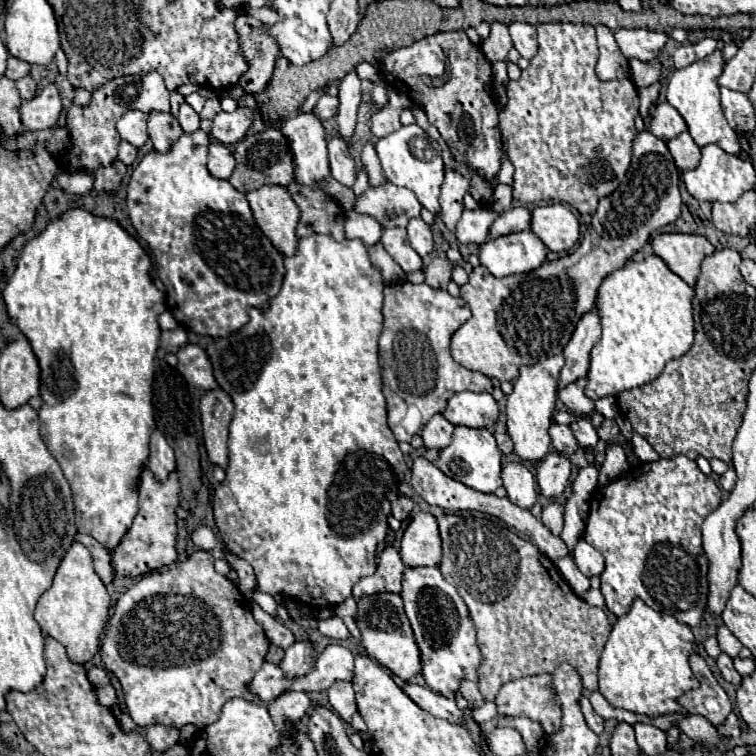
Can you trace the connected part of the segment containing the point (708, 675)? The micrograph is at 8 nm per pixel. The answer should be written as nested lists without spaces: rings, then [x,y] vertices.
[[[698,653],[690,655],[690,667],[692,667],[692,673],[698,679],[700,687],[692,689],[692,691],[686,691],[676,701],[680,703],[682,711],[702,715],[714,727],[722,725],[726,721],[726,717],[730,715],[730,711],[732,711],[732,703],[730,703],[728,695],[718,685],[718,681],[714,679],[710,667],[706,665],[706,661]]]

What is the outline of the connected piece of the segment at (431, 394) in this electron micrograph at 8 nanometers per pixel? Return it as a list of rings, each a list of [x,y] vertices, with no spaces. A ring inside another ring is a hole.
[[[384,283],[384,331],[380,335],[380,365],[382,365],[382,379],[386,383],[386,393],[394,393],[398,399],[404,399],[408,403],[406,415],[400,421],[402,429],[394,429],[393,434],[398,441],[410,441],[410,435],[422,431],[428,419],[436,413],[440,413],[446,407],[446,401],[450,395],[458,391],[472,391],[492,393],[492,381],[478,373],[470,371],[466,367],[460,367],[452,355],[450,355],[450,335],[470,319],[470,309],[462,297],[452,297],[444,289],[432,289],[426,283],[414,285],[414,283]]]

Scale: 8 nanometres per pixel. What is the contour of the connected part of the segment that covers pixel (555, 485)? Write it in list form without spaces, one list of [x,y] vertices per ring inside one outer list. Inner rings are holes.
[[[548,453],[546,459],[542,459],[538,465],[536,481],[540,493],[548,499],[556,499],[564,493],[568,477],[570,477],[570,459],[566,455]]]

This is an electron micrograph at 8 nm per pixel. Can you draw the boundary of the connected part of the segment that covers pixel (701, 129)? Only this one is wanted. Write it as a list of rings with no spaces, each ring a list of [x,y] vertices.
[[[716,49],[712,55],[708,55],[702,61],[696,61],[684,69],[676,69],[668,81],[668,103],[682,115],[682,119],[688,125],[688,133],[696,141],[698,147],[704,147],[708,143],[718,145],[730,155],[740,153],[740,141],[736,131],[728,125],[722,109],[720,109],[720,91],[718,91],[718,75],[722,73],[724,59],[722,53]]]

